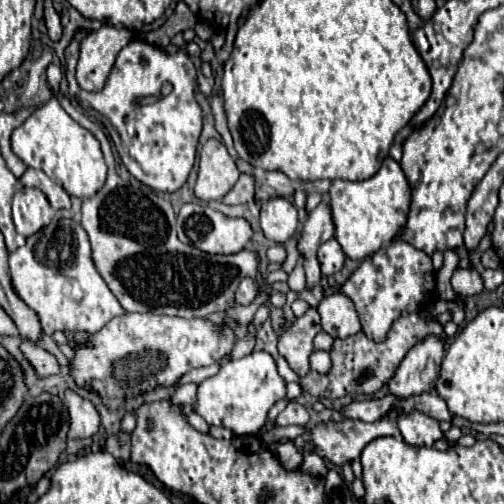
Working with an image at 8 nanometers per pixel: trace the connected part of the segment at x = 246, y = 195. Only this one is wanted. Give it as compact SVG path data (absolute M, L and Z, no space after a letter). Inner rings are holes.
M241 174L237 184L223 198L223 202L225 204L247 204L247 202L253 202L253 198L255 198L255 176Z

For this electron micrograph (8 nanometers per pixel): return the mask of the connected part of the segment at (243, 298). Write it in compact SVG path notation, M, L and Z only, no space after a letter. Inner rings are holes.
M243 278L237 292L235 292L235 302L241 306L249 306L257 296L257 282L253 278Z

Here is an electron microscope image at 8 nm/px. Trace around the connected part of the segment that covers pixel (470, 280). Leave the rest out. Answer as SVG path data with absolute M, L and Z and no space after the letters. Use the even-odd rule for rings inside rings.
M457 268L451 276L451 286L459 296L475 296L483 290L483 280L475 268Z

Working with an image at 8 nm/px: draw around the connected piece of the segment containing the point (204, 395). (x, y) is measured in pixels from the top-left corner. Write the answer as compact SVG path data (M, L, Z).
M251 352L223 364L215 376L199 384L195 412L211 426L223 426L225 418L225 428L233 430L237 436L247 436L259 432L269 408L281 398L285 398L285 380L279 376L273 356L267 352Z

